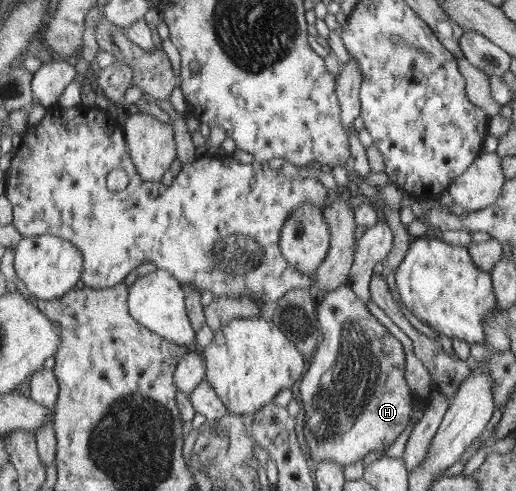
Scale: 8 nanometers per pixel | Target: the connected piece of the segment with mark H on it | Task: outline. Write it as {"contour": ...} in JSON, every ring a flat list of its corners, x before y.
{"contour":[[347,284,326,293,317,303,315,315,320,329,319,342,297,385,299,405,303,406,305,445,309,447,313,463,329,460,342,465,353,463,370,451,385,450,410,421,408,415,413,399,404,379,403,350,394,335,381,325]]}

